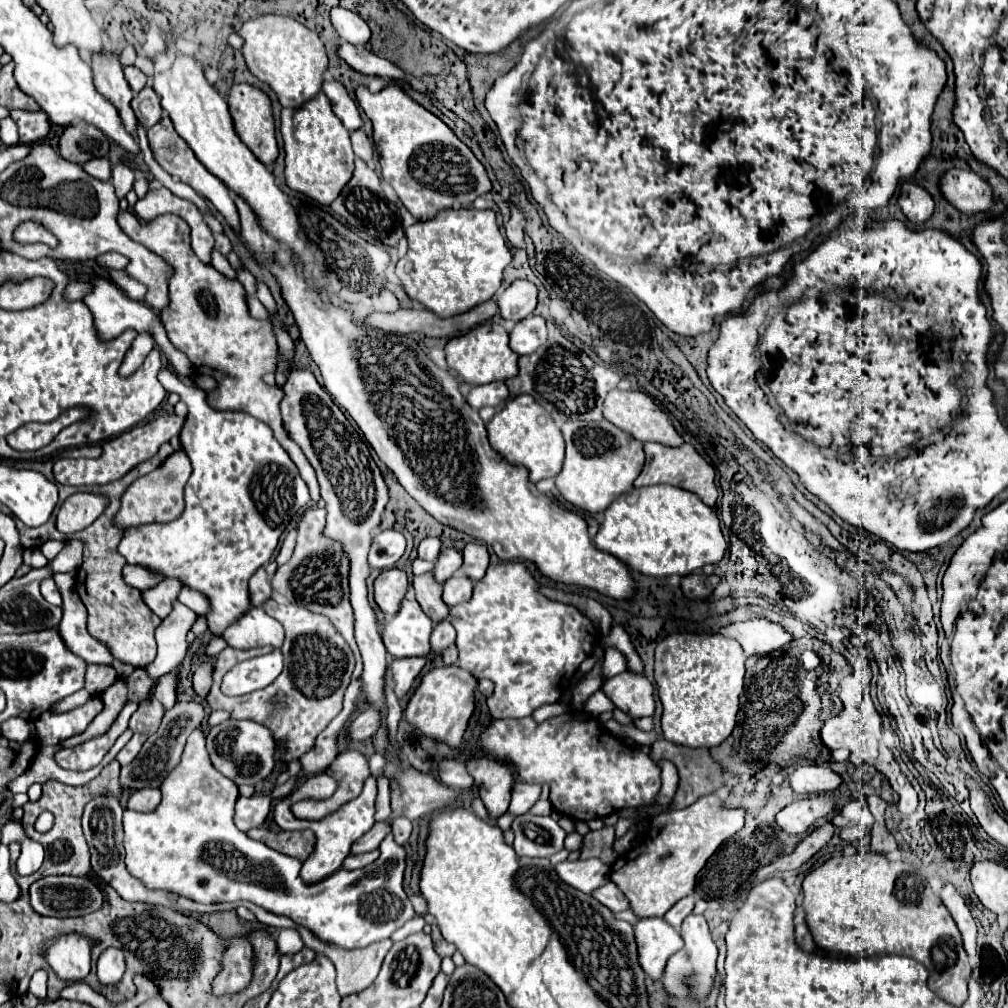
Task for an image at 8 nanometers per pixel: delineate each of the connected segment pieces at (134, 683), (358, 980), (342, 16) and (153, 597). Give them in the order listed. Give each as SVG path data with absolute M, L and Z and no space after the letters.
M135 669L135 671L131 673L131 677L127 679L129 699L131 699L131 701L143 701L143 699L151 697L155 685L157 685L157 681L149 679L143 669Z
M295 927L295 929L301 933L303 943L307 947L311 947L317 953L325 953L333 961L337 969L337 989L339 995L343 997L351 993L359 993L375 981L383 957L393 945L391 939L385 939L385 941L371 943L369 947L363 949L341 949L333 943L325 943L317 939L315 935L311 935L307 927Z
M343 7L331 9L331 25L341 39L345 39L347 43L353 43L353 45L367 43L371 37L367 23L357 13L343 9Z
M163 579L157 587L143 591L143 601L149 605L151 611L155 611L157 617L165 619L171 611L173 599L177 599L183 583L179 579Z

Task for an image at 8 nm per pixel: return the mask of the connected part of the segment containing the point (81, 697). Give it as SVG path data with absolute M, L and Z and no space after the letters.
M81 689L81 691L77 691L77 693L65 697L63 701L59 701L51 711L71 711L71 709L77 709L77 707L85 705L85 703L89 701L89 697L91 697L91 695L89 695L85 689Z

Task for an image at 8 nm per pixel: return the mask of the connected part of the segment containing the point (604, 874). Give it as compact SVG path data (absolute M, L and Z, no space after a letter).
M577 859L577 861L563 861L555 867L561 881L567 885L591 895L595 887L603 887L609 883L609 867L599 859Z

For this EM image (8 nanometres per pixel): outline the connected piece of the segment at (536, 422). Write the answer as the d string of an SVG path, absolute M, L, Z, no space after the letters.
M519 395L507 401L505 409L495 413L495 417L487 423L487 431L493 449L497 449L509 463L525 465L529 469L531 483L555 477L561 471L565 459L563 435L551 415L531 395Z

